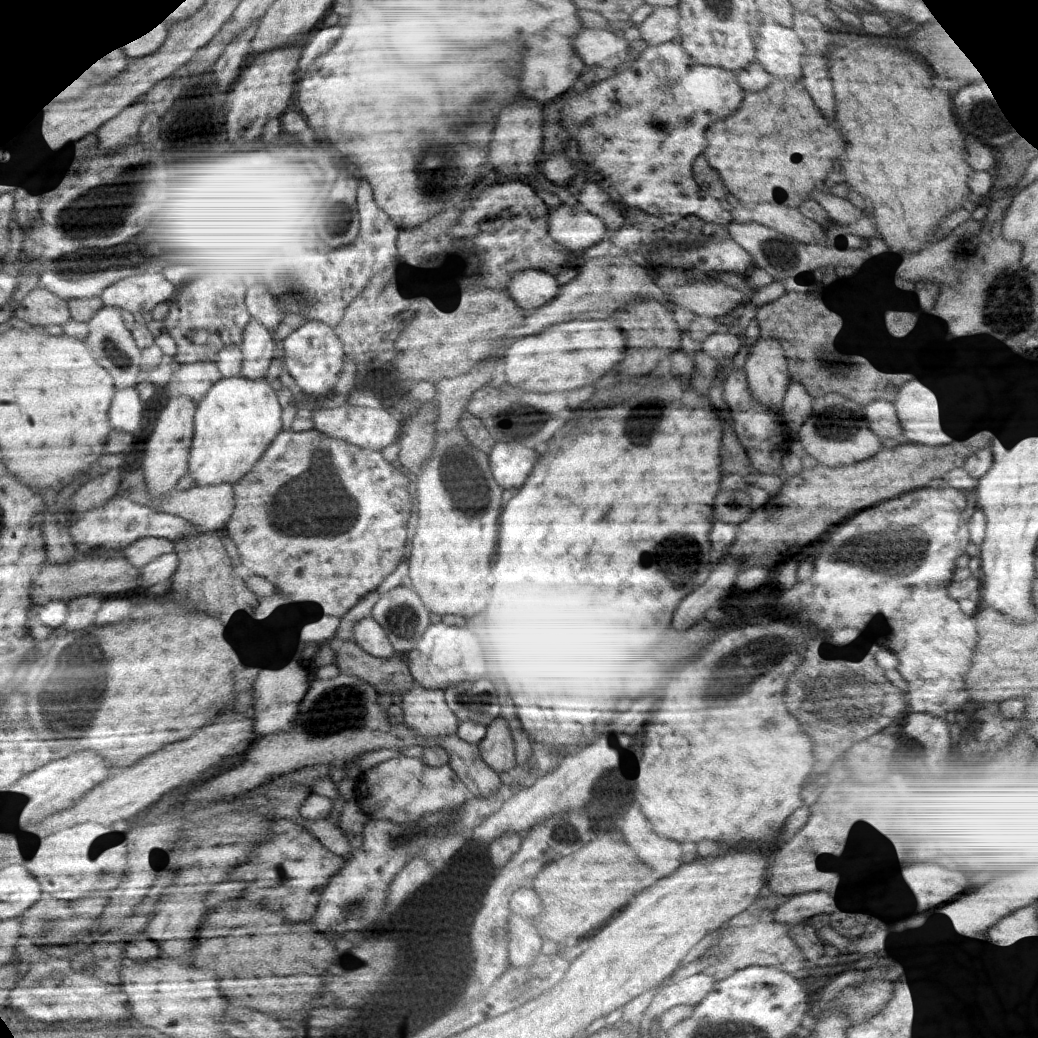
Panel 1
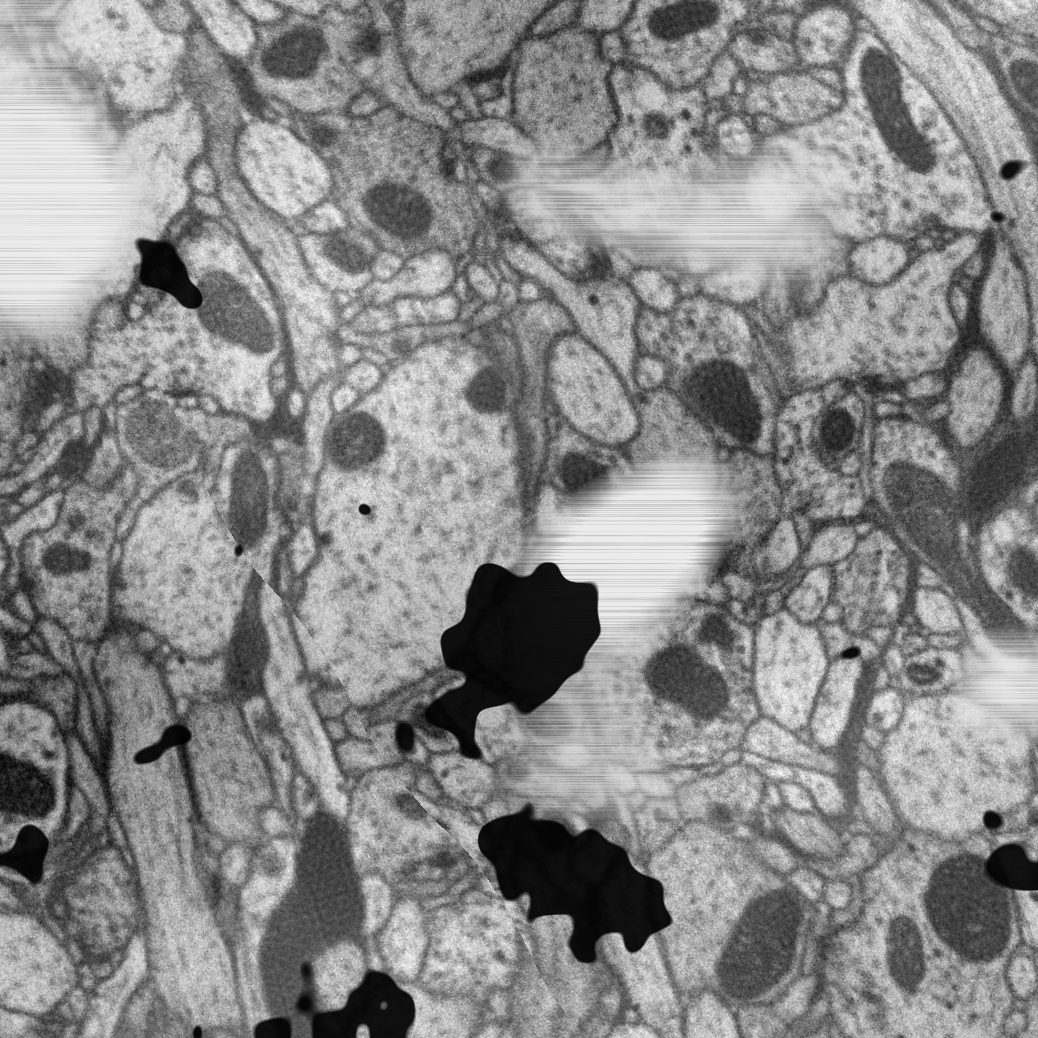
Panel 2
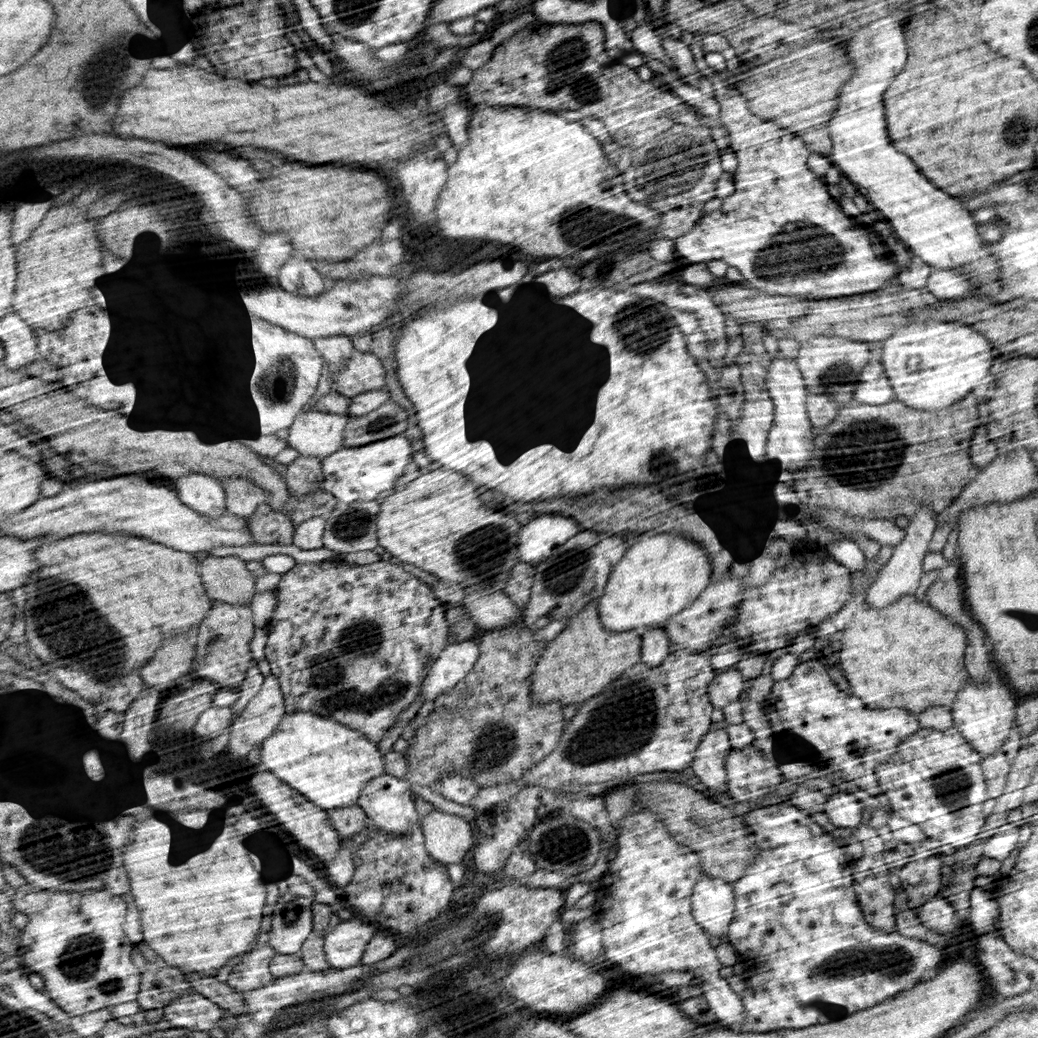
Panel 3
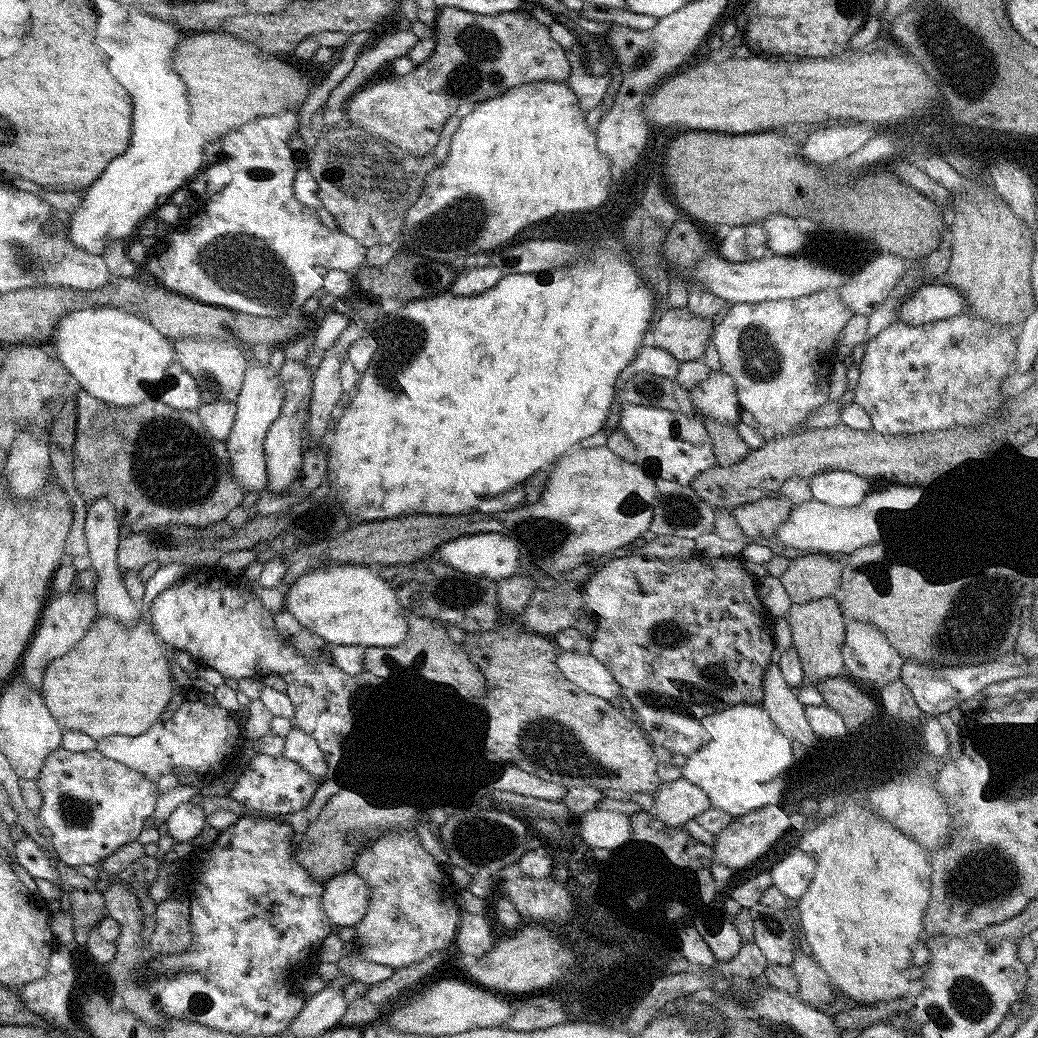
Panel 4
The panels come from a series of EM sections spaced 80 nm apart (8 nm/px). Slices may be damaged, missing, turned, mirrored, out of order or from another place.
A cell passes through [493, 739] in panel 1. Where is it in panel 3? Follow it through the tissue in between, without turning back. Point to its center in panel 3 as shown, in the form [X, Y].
[363, 372]

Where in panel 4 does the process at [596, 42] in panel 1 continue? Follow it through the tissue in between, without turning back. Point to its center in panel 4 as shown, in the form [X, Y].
[187, 822]

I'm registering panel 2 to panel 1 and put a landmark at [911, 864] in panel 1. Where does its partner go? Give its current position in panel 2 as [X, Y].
[7, 543]

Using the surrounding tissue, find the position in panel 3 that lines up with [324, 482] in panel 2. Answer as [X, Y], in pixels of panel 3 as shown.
[612, 303]

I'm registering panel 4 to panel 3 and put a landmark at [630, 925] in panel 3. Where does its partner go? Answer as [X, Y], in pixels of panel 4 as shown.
[428, 918]

